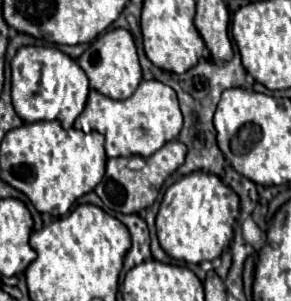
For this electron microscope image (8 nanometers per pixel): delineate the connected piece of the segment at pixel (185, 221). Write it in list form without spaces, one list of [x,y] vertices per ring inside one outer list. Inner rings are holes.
[[[202,171],[184,175],[180,181],[170,185],[162,197],[160,211],[156,215],[156,233],[160,247],[176,261],[212,261],[220,257],[222,251],[230,245],[238,211],[238,195],[216,175]]]

